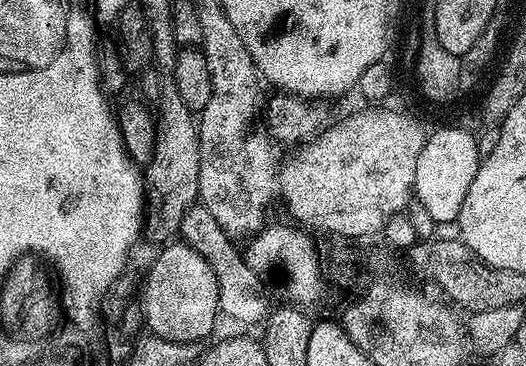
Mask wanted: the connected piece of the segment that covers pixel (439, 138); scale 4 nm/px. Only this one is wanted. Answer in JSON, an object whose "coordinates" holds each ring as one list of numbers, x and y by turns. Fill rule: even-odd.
{"coordinates":[[462,126,440,128,425,139,422,154,418,154,414,196,437,225,459,221,462,202,466,202,466,190,470,190,470,182,474,182,474,174,478,174,481,159,476,136,467,133]]}

